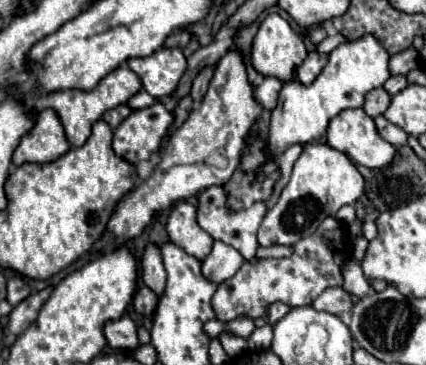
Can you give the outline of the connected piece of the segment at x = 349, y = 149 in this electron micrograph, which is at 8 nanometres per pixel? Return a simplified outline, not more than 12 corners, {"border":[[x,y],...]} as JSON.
{"border":[[342,110],[326,144],[360,166],[388,166],[394,146],[362,110]]}

